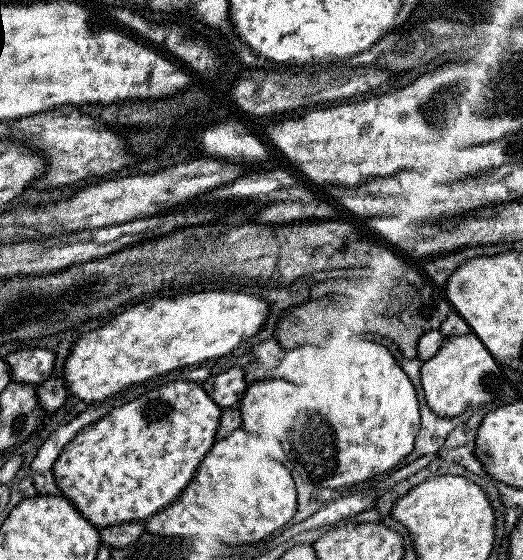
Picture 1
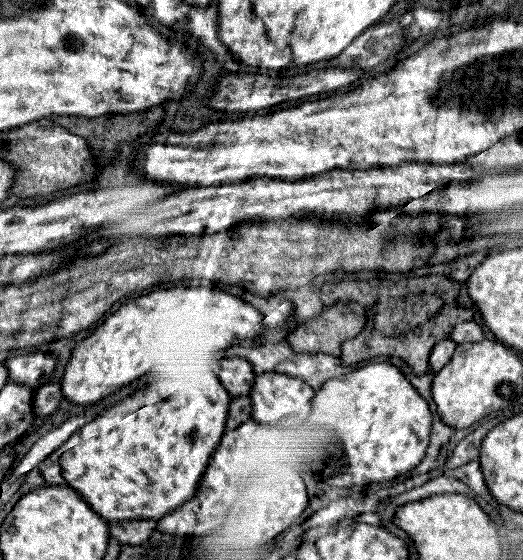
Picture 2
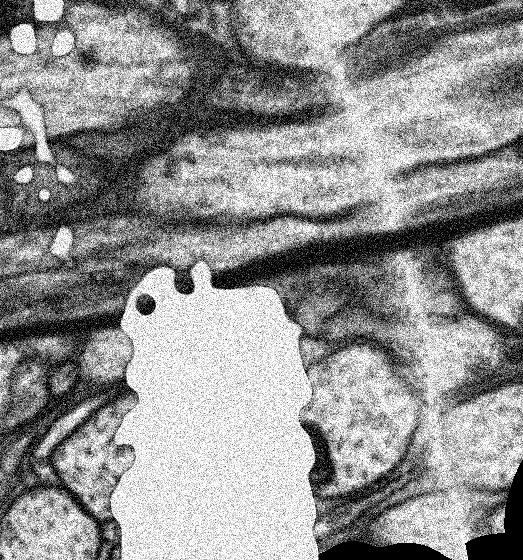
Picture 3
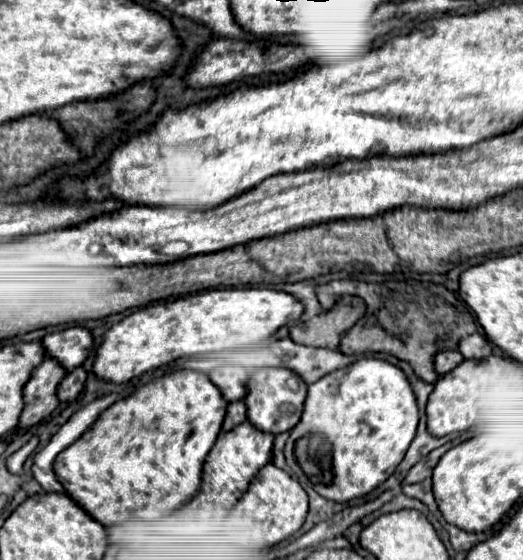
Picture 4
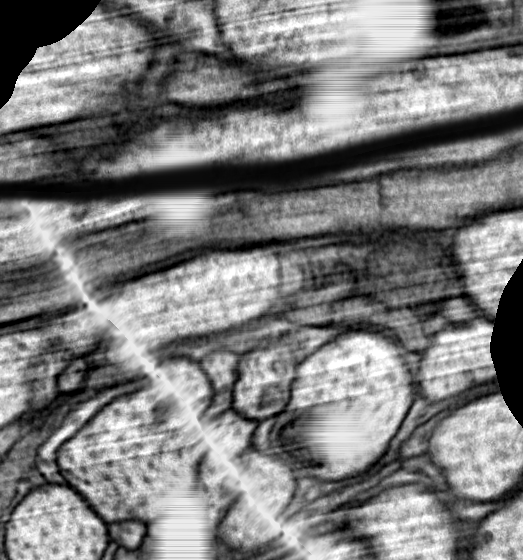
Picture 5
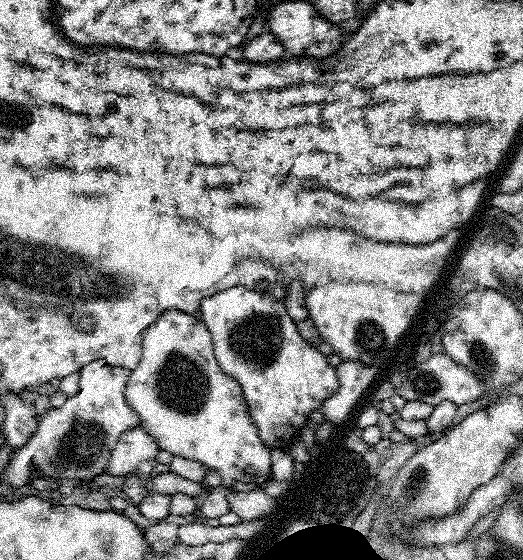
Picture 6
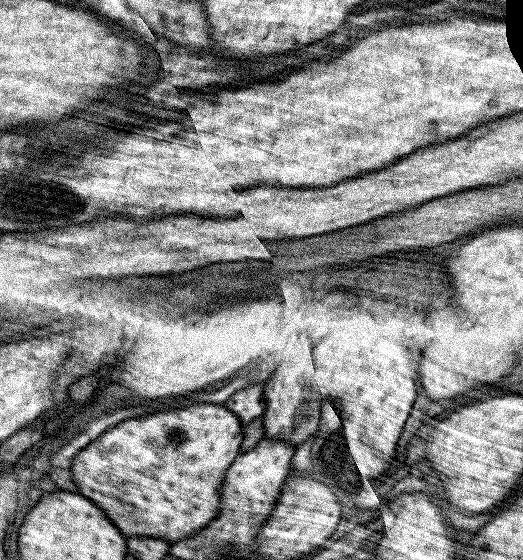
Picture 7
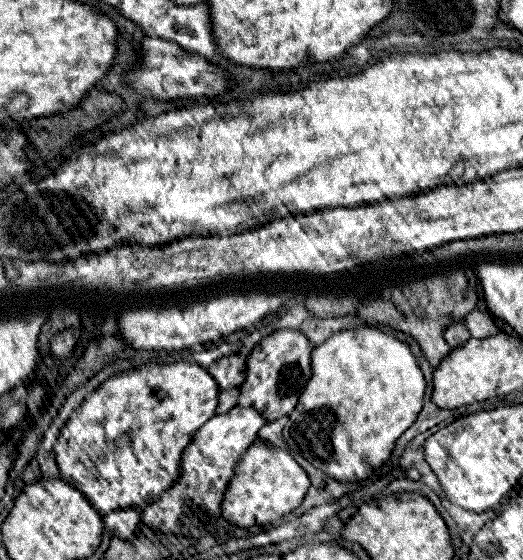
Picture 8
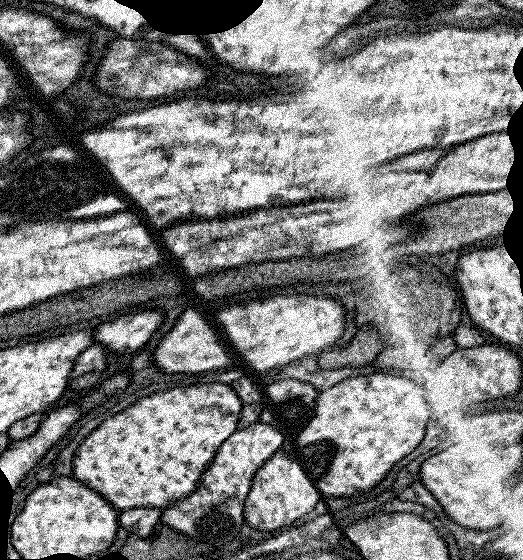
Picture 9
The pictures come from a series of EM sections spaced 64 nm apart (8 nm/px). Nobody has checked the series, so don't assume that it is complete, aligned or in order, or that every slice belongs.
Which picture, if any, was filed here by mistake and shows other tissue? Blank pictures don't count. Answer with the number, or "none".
6

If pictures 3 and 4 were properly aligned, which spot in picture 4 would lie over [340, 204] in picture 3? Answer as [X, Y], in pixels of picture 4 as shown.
[330, 152]

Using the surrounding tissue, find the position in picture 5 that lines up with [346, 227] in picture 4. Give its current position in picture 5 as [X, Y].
[335, 189]

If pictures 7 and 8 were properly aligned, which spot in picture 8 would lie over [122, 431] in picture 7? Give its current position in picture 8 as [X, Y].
[103, 393]

